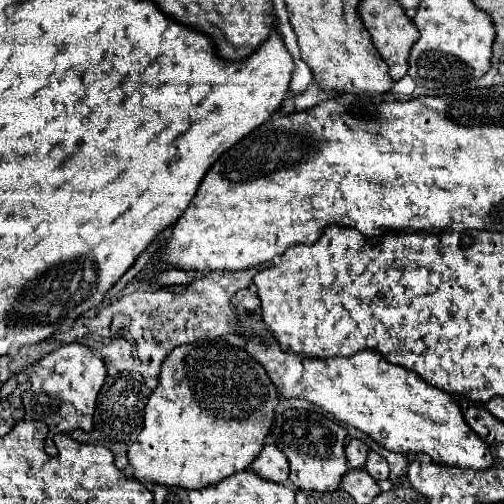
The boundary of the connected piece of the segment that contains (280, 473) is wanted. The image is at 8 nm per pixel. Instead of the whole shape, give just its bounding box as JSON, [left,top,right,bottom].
[251,444,289,484]

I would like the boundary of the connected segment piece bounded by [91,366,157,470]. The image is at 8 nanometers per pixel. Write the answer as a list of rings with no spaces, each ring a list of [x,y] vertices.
[[[107,366],[107,380],[101,388],[101,398],[97,400],[97,410],[93,414],[91,444],[101,444],[109,448],[115,456],[115,466],[119,470],[127,468],[127,448],[133,444],[143,428],[143,408],[149,394],[155,390],[157,378],[143,378],[141,374],[117,372],[113,366]]]

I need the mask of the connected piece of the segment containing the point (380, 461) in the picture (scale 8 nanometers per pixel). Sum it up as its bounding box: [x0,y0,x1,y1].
[365,452,389,480]

